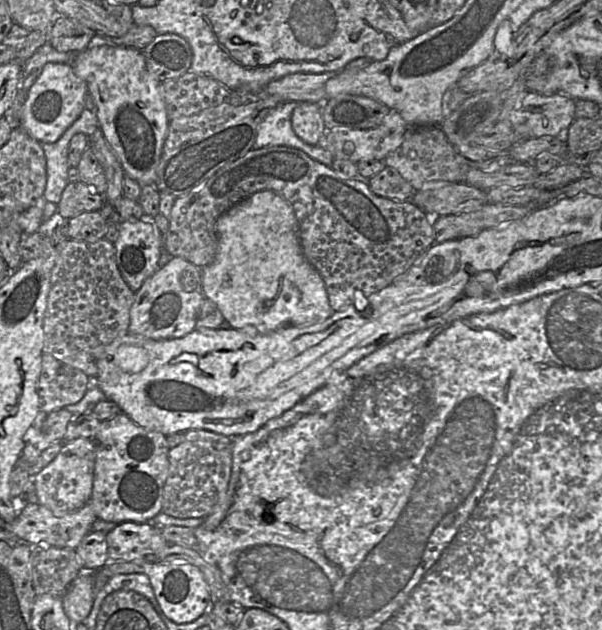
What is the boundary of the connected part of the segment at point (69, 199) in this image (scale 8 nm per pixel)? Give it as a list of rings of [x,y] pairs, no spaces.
[[[81,181],[73,183],[69,182],[62,193],[60,202],[58,203],[58,213],[63,219],[70,219],[85,211],[100,211],[105,202],[105,196],[96,193],[85,183]]]

